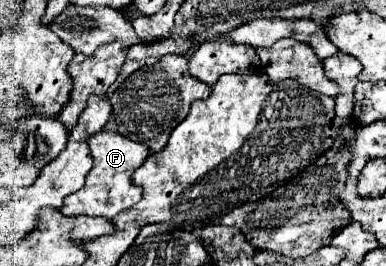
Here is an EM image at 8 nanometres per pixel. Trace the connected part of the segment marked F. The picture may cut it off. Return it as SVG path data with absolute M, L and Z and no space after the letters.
M101 130L87 138L93 156L93 168L85 178L85 186L69 196L65 196L61 212L75 216L75 214L89 214L89 216L105 216L113 218L119 212L131 208L141 198L141 188L133 182L133 172L145 162L149 156L149 148L143 142L133 142L127 136L121 136L111 130Z

